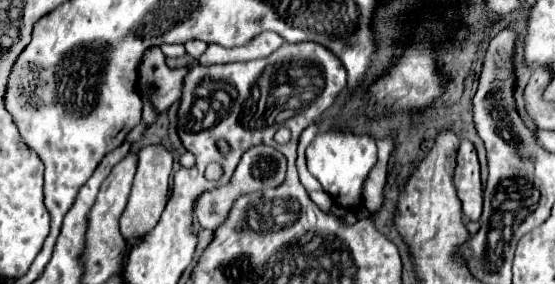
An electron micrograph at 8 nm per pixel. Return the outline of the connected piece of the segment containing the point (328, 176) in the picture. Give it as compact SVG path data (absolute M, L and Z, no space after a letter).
M344 131L322 133L318 135L310 147L306 149L308 171L320 181L322 189L330 193L330 197L344 209L358 209L362 207L362 185L376 165L376 143L368 137L358 137Z

